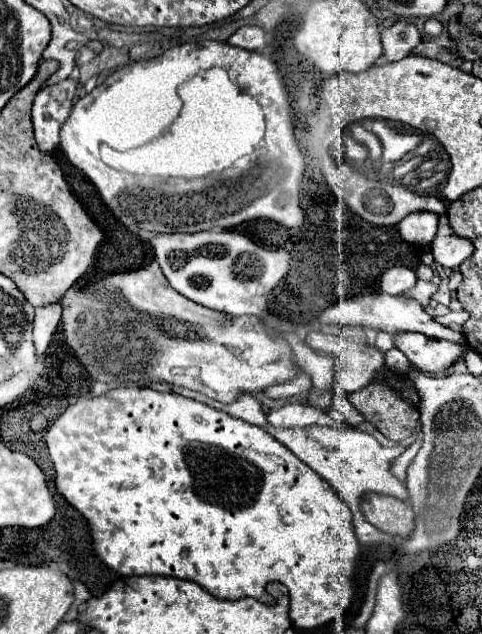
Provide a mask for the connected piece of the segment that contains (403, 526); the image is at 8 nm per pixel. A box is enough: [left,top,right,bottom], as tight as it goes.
[359,494,415,538]

